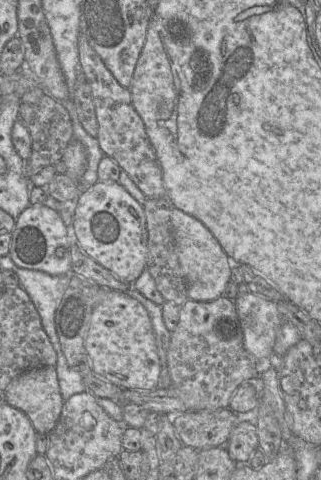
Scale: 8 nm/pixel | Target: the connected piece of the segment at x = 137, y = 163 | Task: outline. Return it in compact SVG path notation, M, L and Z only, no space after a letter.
M81 32L78 47L81 69L91 86L98 121L97 140L104 155L116 161L147 198L167 197L162 168L144 122L133 106L130 89L118 83Z

